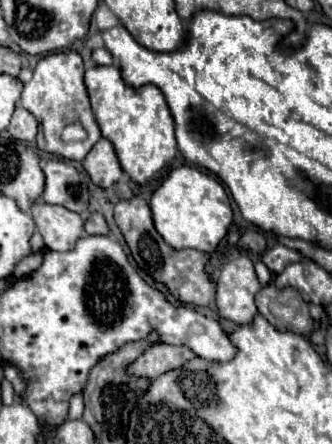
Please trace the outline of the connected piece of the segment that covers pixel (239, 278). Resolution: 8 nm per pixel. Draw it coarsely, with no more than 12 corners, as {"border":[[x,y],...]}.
{"border":[[246,253],[232,255],[216,277],[216,309],[236,325],[258,313],[262,289]]}

